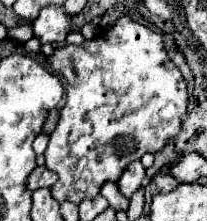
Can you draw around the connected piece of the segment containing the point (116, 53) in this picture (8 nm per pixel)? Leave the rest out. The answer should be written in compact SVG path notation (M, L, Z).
M121 16L113 28L93 40L85 40L81 46L67 44L57 48L49 64L67 80L65 106L45 150L45 166L59 176L59 182L51 188L55 200L81 204L87 198L95 198L107 180L119 180L131 162L141 160L145 152L159 152L179 134L181 116L187 112L185 80L179 68L169 60L161 34L151 32L129 16Z

